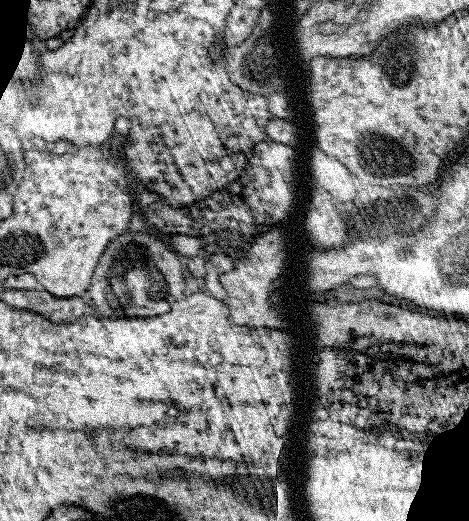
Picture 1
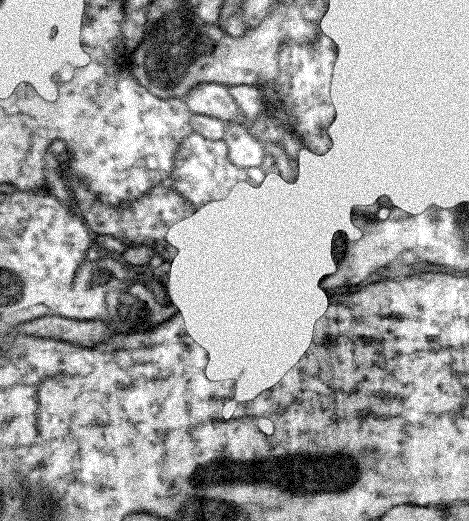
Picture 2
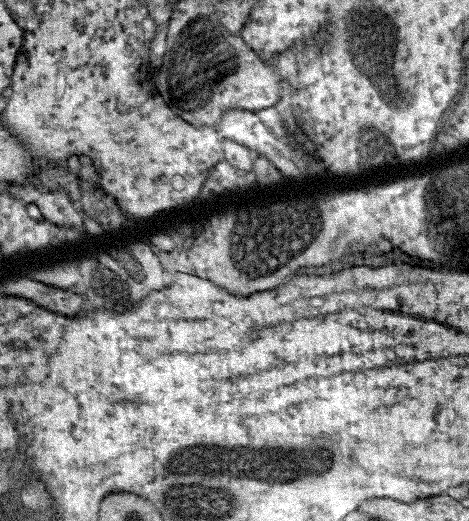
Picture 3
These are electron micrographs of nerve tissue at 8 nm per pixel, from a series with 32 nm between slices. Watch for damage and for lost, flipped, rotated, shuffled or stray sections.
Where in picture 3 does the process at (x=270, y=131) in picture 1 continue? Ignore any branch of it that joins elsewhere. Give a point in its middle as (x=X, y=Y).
(x=238, y=156)

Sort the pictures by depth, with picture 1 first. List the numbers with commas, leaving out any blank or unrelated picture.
1, 2, 3

